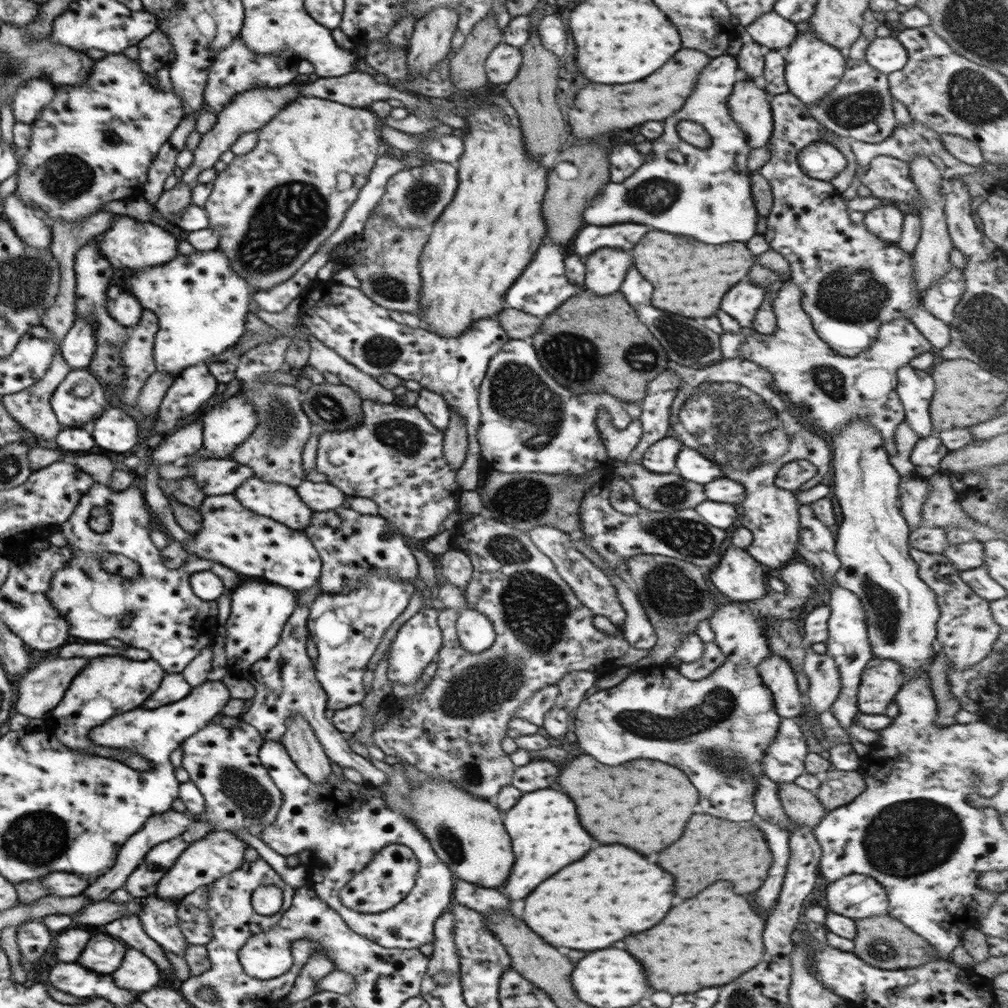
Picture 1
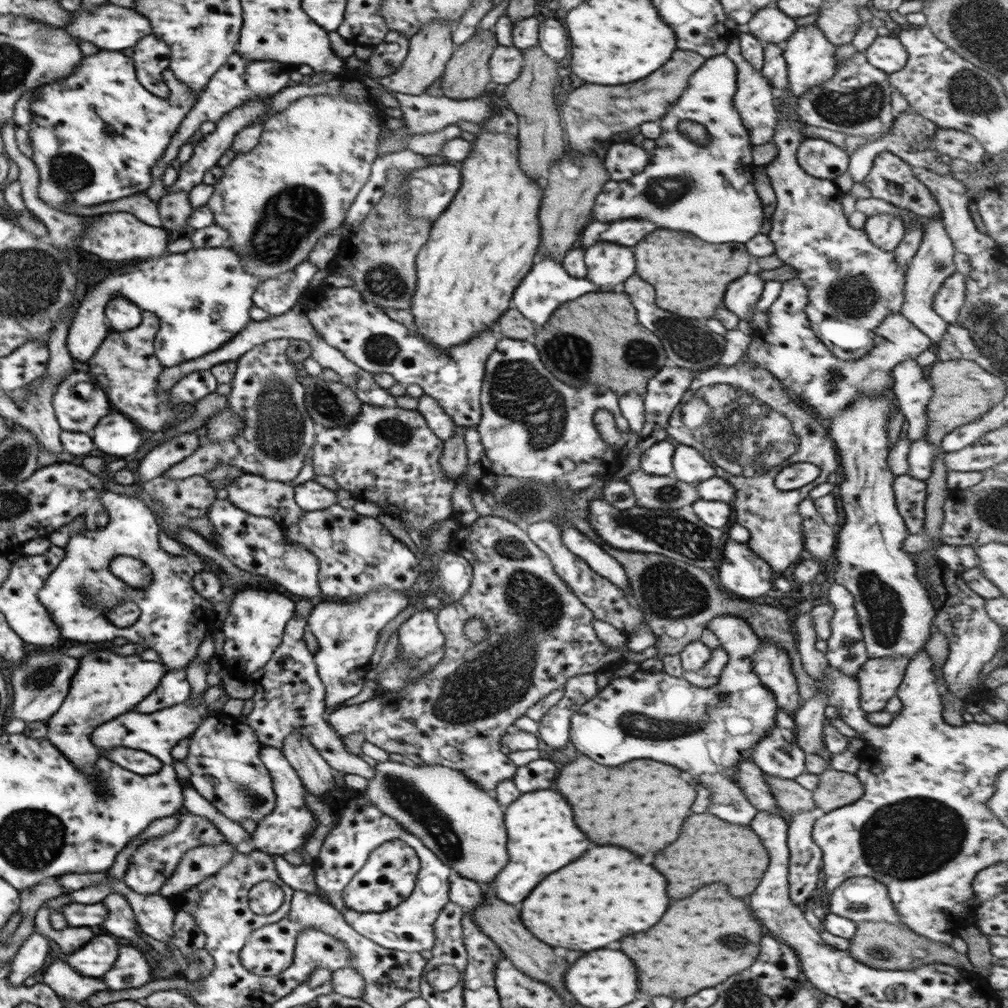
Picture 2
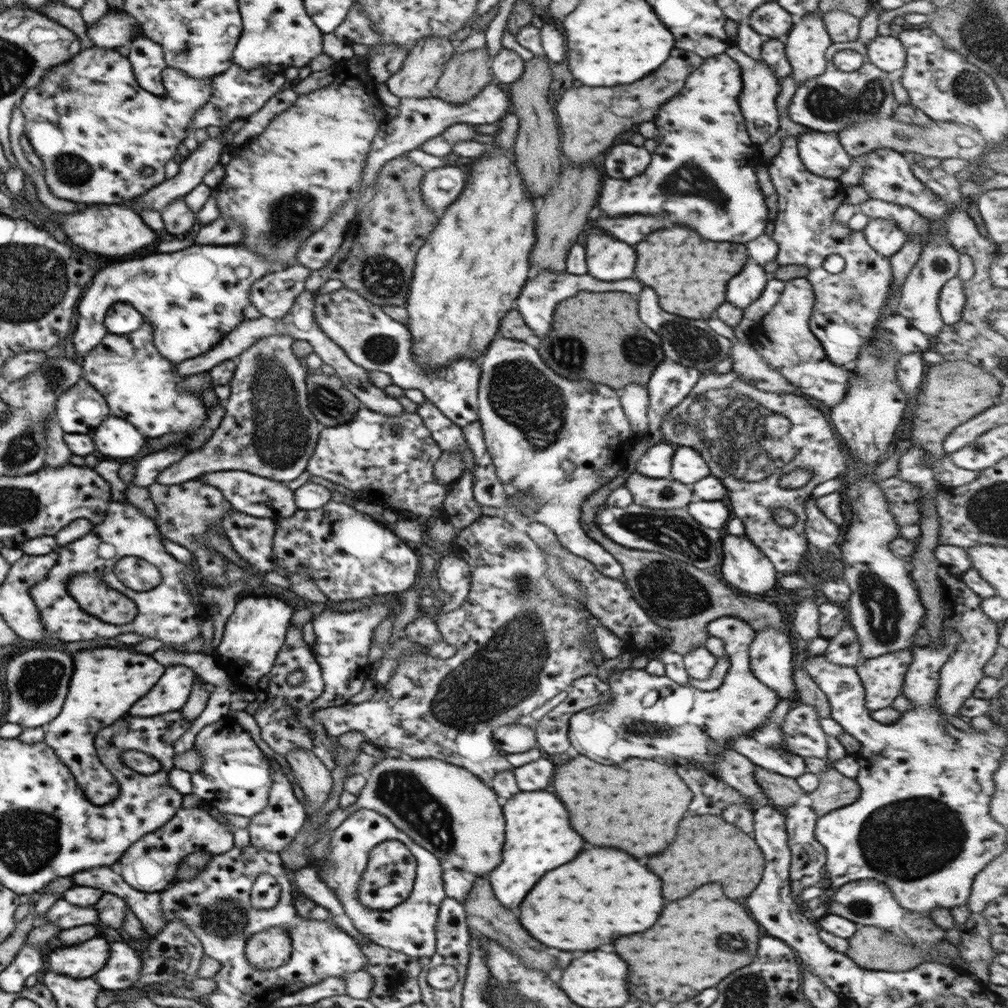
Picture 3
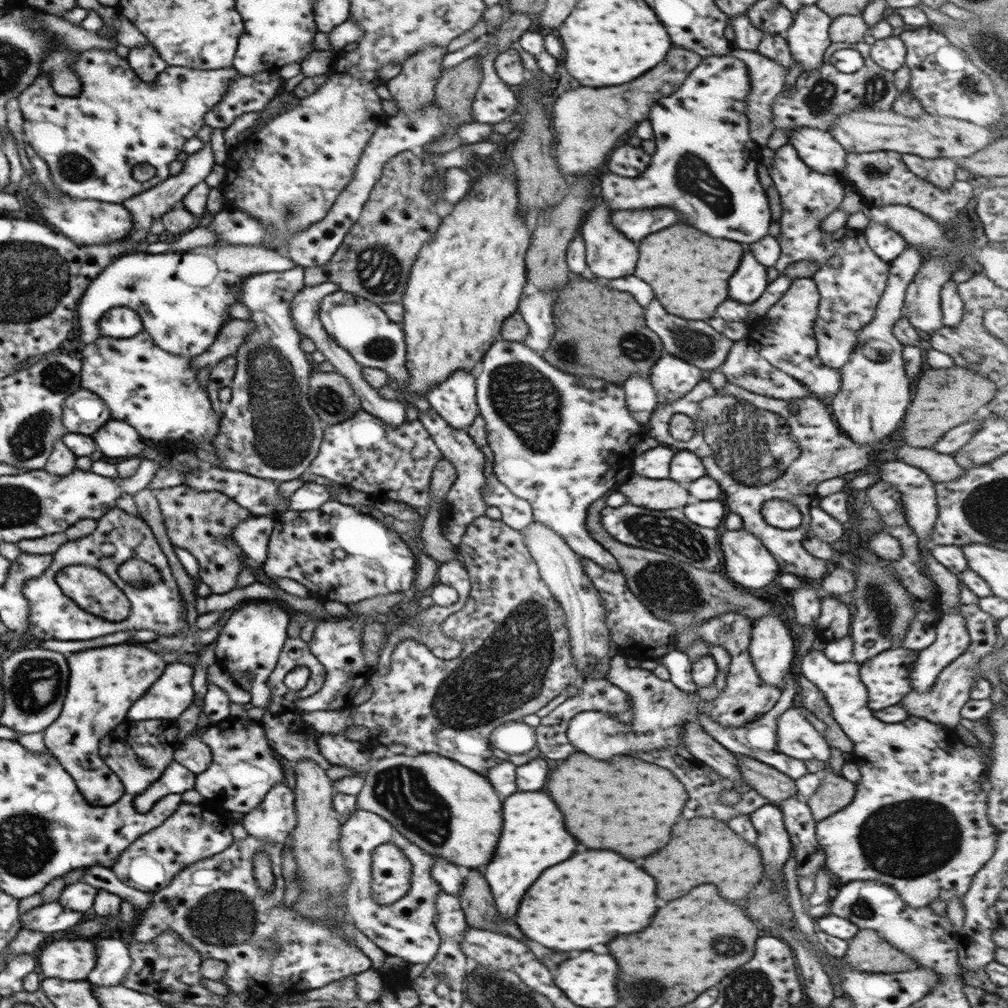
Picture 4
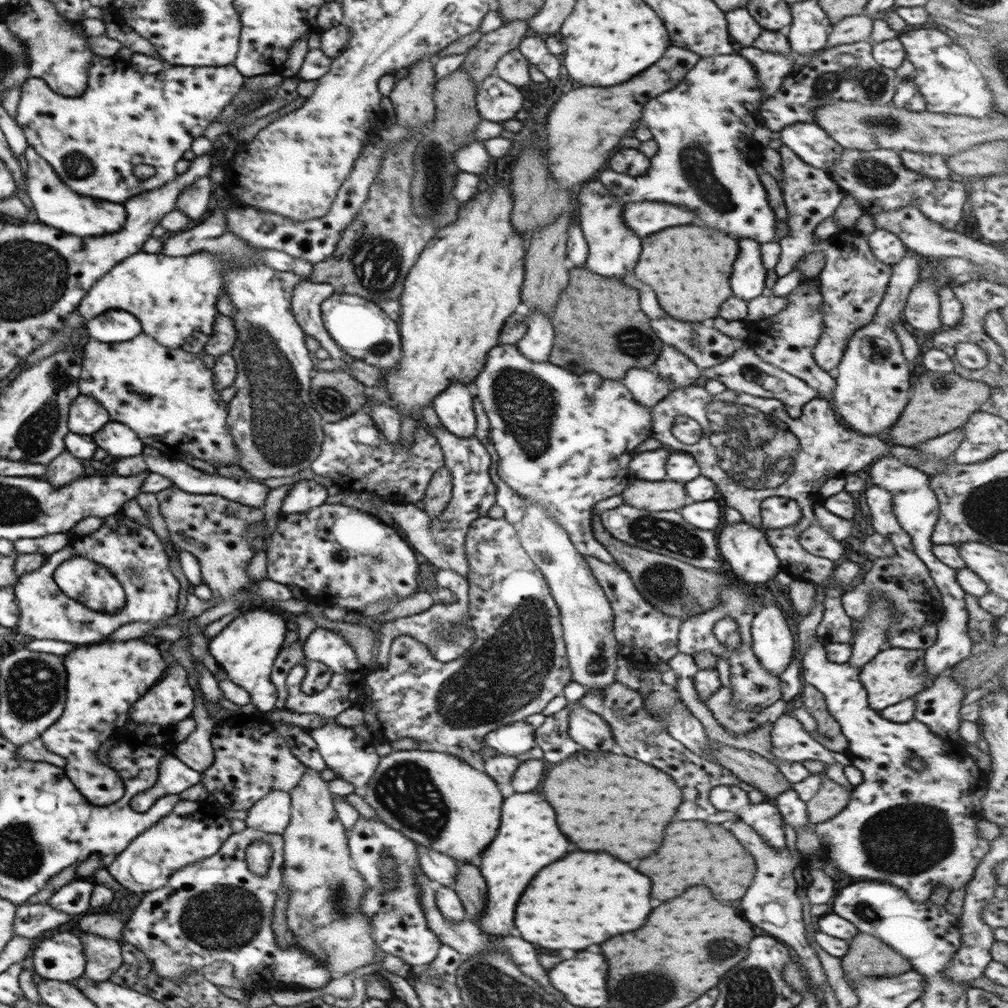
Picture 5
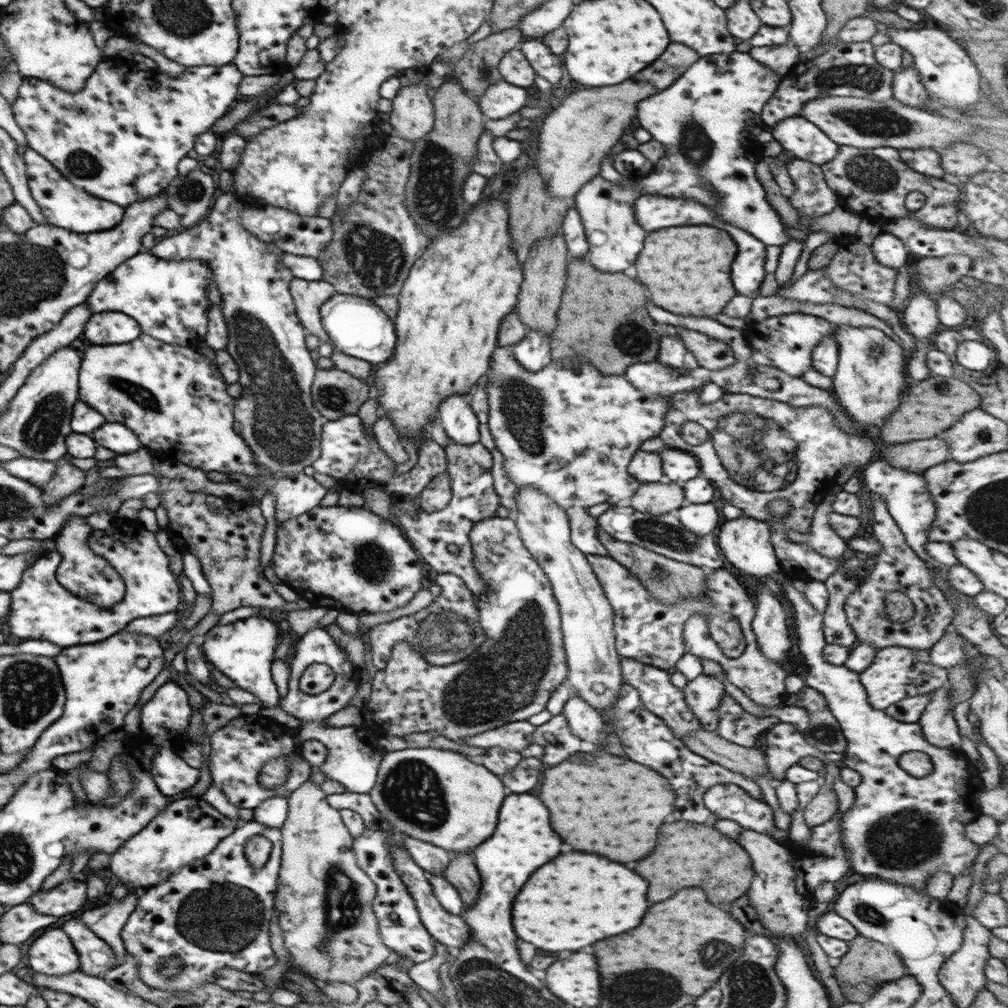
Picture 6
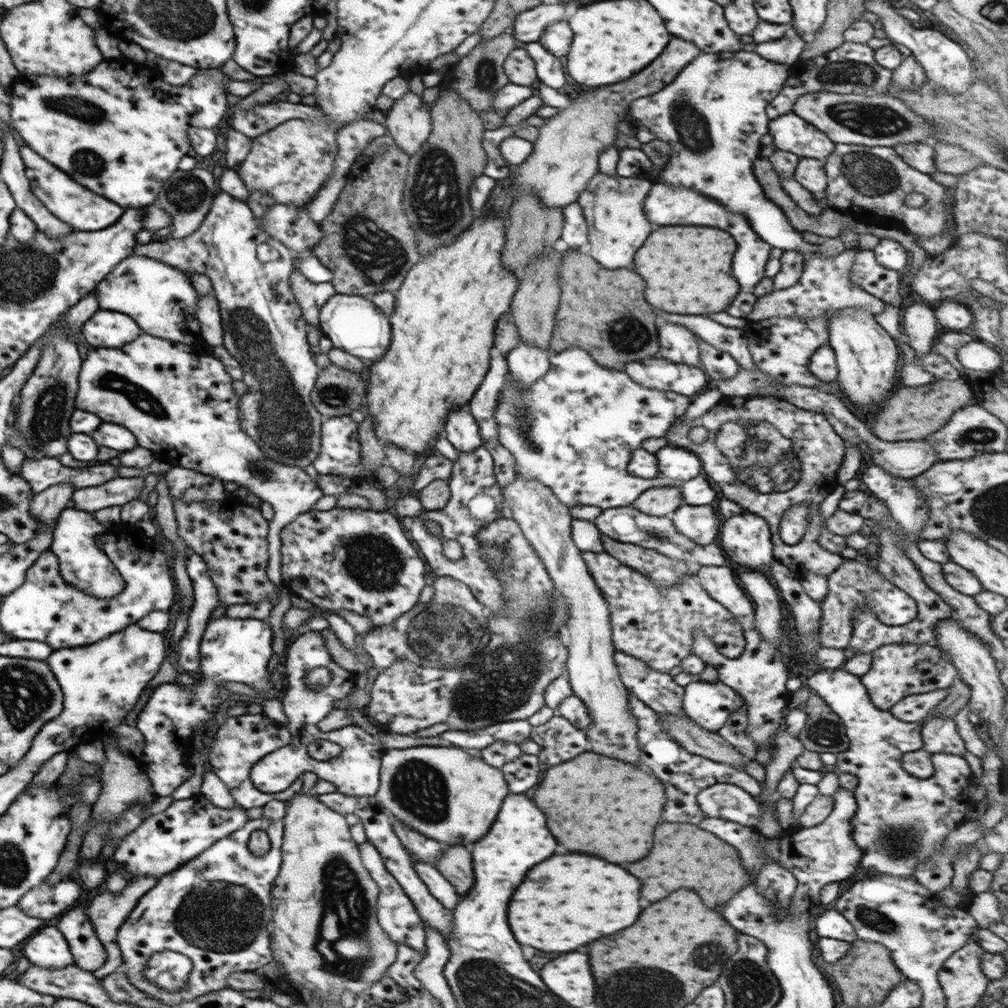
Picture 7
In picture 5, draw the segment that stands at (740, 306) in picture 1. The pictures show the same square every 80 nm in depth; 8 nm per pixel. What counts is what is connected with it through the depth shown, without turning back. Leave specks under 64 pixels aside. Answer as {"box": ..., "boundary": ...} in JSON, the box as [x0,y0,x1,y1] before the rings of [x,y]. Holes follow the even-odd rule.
{"box":[729,240,766,300],"boundary":[[[737,240],[739,254],[733,262],[733,272],[729,278],[729,286],[733,296],[741,300],[753,300],[763,294],[766,271],[759,255],[759,242],[754,240]]]}

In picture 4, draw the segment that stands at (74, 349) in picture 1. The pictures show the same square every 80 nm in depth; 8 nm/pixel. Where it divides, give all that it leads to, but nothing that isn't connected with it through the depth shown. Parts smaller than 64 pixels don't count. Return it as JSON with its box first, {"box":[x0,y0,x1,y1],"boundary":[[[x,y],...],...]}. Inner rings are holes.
{"box":[76,245,296,358],"boundary":[[[222,245],[197,247],[188,252],[147,254],[141,248],[117,257],[90,282],[83,291],[76,306],[79,340],[85,345],[100,336],[100,316],[113,307],[127,307],[134,310],[141,319],[142,329],[154,341],[154,345],[172,355],[191,358],[207,350],[215,340],[219,329],[231,318],[227,315],[230,304],[238,302],[240,284],[244,276],[257,272],[283,272],[296,267],[282,252],[262,246]]]}

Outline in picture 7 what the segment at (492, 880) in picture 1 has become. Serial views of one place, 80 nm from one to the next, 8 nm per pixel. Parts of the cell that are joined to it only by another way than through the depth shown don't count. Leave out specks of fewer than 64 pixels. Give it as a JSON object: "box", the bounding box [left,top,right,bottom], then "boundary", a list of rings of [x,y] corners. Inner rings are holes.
{"box":[373,745,507,846],"boundary":[[[418,745],[403,749],[384,750],[380,758],[378,787],[373,796],[384,814],[394,816],[411,830],[443,846],[465,845],[487,834],[489,826],[507,796],[505,779],[499,768],[493,768],[481,758],[471,756],[457,746]]]}

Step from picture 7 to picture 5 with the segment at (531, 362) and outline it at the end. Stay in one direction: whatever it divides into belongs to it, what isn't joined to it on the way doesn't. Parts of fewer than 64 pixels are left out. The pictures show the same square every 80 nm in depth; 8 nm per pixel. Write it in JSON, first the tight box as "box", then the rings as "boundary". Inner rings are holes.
{"box":[515,312,554,362],"boundary":[[[541,312],[527,313],[525,322],[526,333],[521,340],[516,342],[515,346],[531,362],[547,362],[548,354],[553,346],[551,342],[554,342],[554,330],[551,328],[551,322],[547,322]]]}

